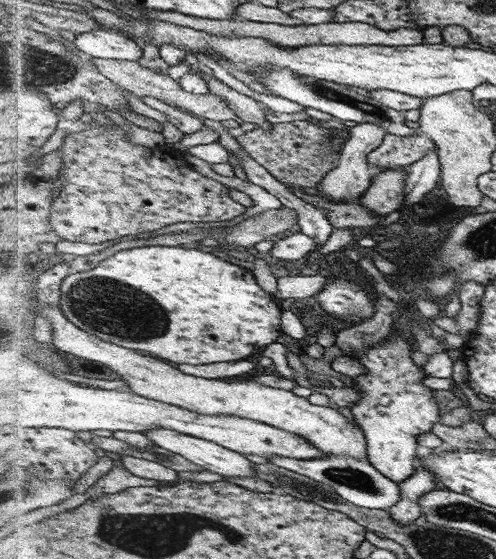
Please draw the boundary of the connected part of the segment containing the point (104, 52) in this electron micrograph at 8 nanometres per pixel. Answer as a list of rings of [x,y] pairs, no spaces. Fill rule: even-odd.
[[[101,29],[93,32],[85,32],[76,37],[74,46],[82,53],[90,54],[94,60],[113,59],[138,61],[143,58],[143,47],[135,39],[113,30]]]

